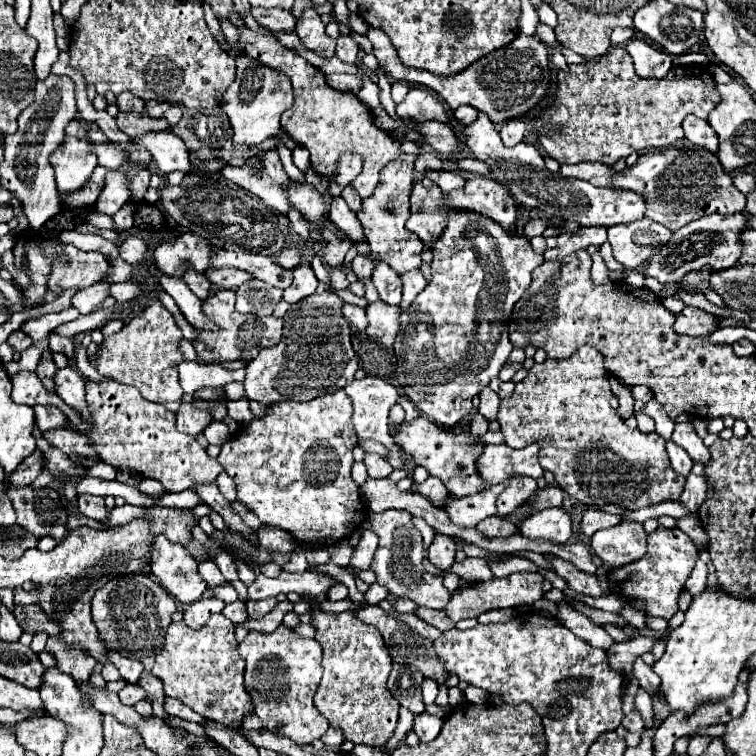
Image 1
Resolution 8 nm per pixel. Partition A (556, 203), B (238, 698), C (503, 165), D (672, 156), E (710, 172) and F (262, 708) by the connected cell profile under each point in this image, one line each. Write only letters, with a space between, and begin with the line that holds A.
A C
B
D E
F

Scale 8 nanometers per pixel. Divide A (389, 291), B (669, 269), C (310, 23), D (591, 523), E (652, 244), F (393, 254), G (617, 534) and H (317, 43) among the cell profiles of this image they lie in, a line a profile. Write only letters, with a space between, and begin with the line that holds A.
A
B
C H
D
E
F
G

